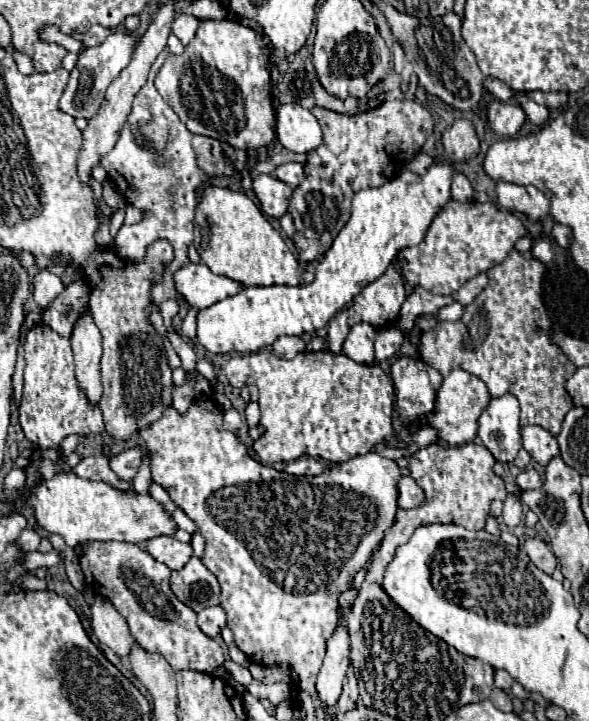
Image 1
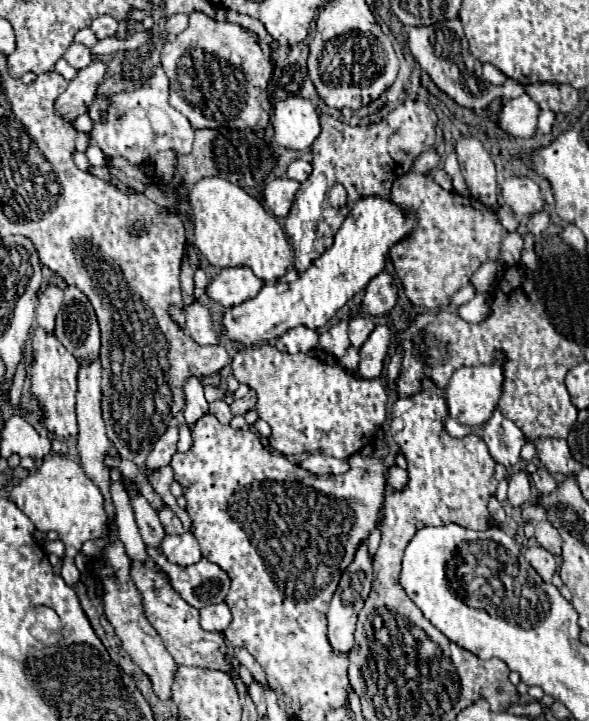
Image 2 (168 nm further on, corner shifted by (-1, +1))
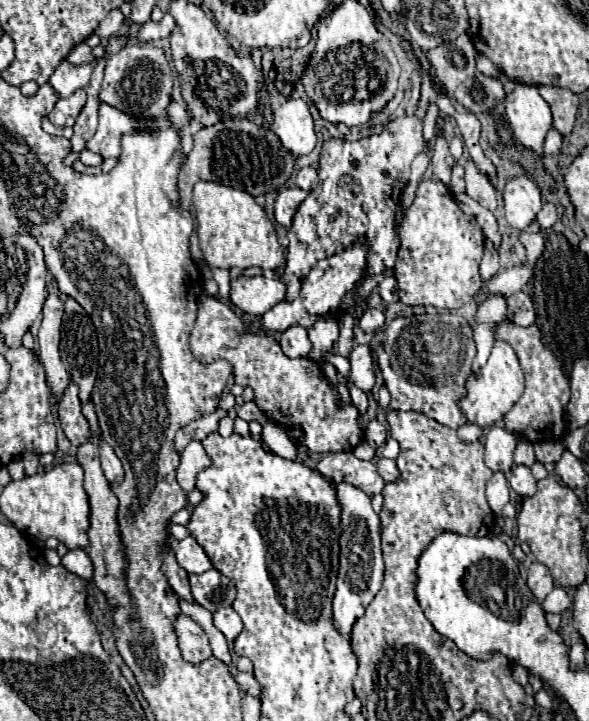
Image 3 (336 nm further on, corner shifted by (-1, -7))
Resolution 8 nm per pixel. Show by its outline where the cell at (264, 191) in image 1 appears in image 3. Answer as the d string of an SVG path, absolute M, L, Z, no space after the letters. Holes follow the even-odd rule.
M284 188L278 192L278 198L274 202L274 218L278 224L282 224L284 228L290 228L292 224L292 216L298 208L298 204L308 196L308 192L300 190L300 188Z

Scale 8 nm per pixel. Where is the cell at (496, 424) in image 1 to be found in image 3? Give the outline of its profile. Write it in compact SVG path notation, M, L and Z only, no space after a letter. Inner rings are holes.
M492 426L490 432L486 434L486 454L484 454L484 462L490 470L494 472L510 472L510 468L514 466L514 450L516 450L518 438L508 432L506 428L500 426Z

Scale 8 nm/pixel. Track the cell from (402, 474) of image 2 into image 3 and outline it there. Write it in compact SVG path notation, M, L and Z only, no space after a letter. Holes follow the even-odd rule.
M380 458L378 460L378 472L384 478L384 482L396 482L396 480L400 480L400 470L398 470L398 466L396 466L394 460Z

